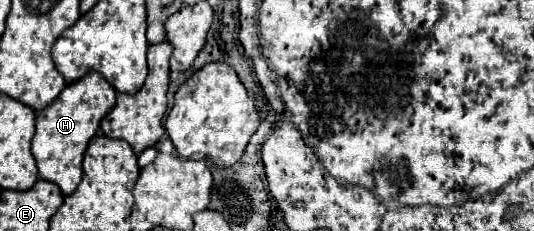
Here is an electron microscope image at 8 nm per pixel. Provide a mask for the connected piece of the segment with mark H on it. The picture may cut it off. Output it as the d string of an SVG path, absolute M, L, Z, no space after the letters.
M89 72L89 76L69 84L53 104L37 112L31 152L39 168L39 178L57 184L63 196L69 196L81 182L83 154L91 138L97 134L103 116L113 108L115 96L117 92L113 92L113 86L109 86L101 74Z

